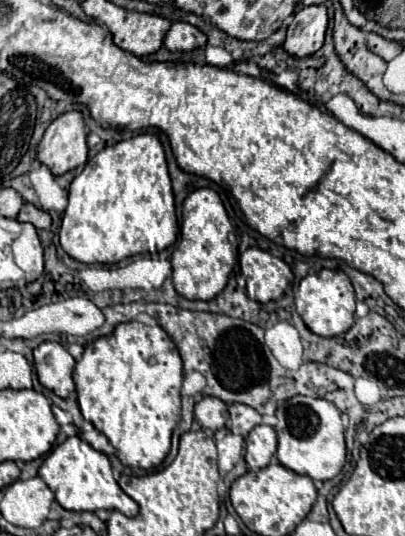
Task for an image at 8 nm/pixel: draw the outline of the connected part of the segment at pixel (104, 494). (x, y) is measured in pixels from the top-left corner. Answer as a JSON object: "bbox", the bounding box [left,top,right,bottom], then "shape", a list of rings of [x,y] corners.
{"bbox":[38,436,138,516],"shape":[[[70,436],[54,450],[50,450],[42,466],[38,468],[38,476],[50,486],[58,504],[66,510],[94,512],[98,508],[104,508],[104,510],[120,510],[126,516],[138,514],[138,504],[128,494],[124,494],[118,482],[114,480],[108,456],[94,450],[88,442],[84,442],[78,436]]]}

